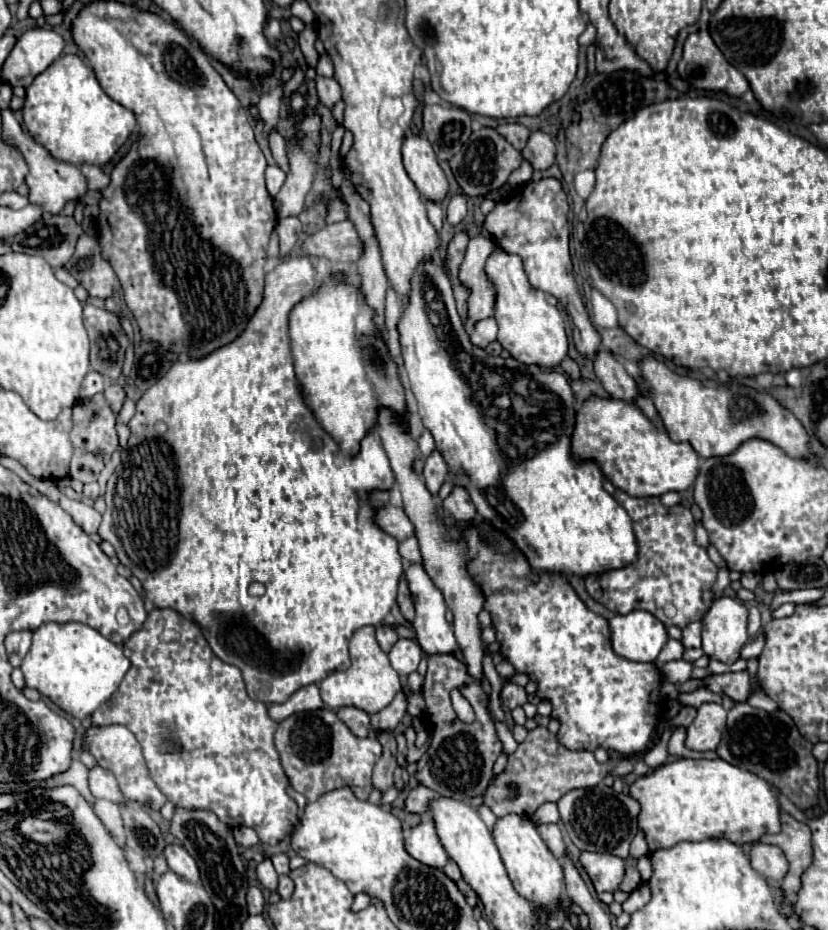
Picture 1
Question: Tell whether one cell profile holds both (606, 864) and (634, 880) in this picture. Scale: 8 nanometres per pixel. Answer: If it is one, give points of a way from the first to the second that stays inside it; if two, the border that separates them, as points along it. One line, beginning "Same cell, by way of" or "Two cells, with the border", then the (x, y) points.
Two cells, with the border (618, 890), (619, 885), (623, 880), (627, 865)

